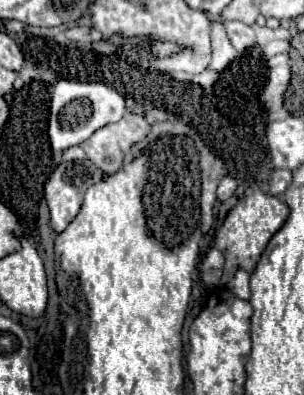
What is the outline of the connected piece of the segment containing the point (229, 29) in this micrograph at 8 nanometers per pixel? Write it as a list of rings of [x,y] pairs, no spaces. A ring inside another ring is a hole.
[[[224,20],[222,24],[224,24],[226,34],[228,34],[228,38],[230,38],[230,42],[236,50],[242,52],[242,50],[256,44],[256,36],[254,36],[252,26],[248,26],[244,22],[238,22],[238,20]]]

